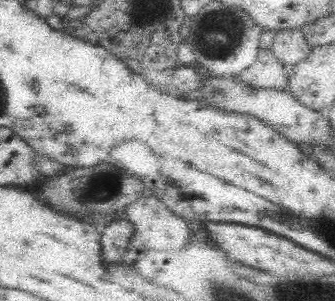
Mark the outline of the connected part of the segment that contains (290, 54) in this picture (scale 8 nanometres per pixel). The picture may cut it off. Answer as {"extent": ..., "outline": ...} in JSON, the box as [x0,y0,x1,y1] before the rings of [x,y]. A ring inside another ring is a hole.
{"extent":[267,30,313,64],"outline":[[[281,30],[267,37],[274,56],[279,61],[293,64],[305,61],[312,51],[313,45],[304,37],[301,30]]]}

